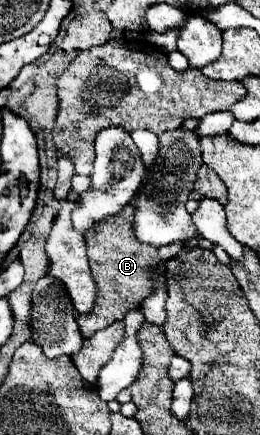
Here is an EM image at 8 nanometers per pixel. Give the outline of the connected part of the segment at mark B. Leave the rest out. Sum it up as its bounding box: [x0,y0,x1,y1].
[78,204,184,338]

